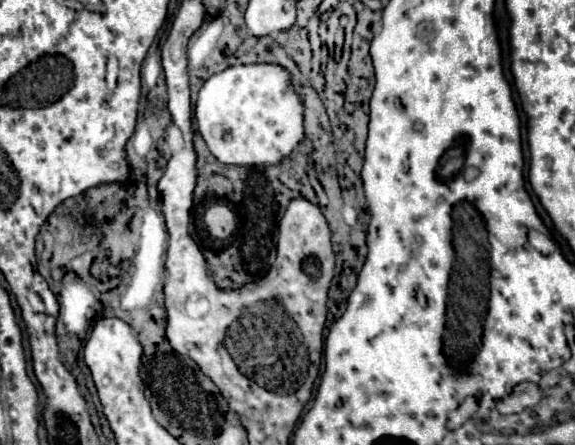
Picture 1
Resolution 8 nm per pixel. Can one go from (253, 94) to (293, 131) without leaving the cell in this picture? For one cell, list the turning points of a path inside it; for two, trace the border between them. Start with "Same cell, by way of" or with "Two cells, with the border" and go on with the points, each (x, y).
Same cell, by way of (274, 108)

